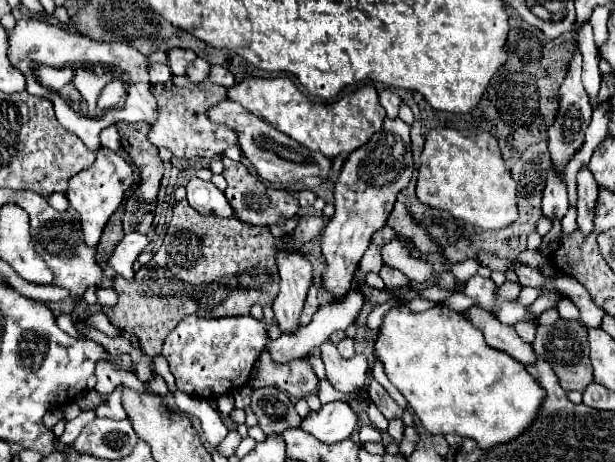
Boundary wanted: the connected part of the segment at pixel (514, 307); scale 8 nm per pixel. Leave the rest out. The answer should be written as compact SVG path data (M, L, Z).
M508 301L506 305L500 305L496 317L500 323L506 323L506 325L514 325L516 321L530 321L530 323L538 323L536 317L528 317L526 315L526 309L524 305L520 305L518 301Z

